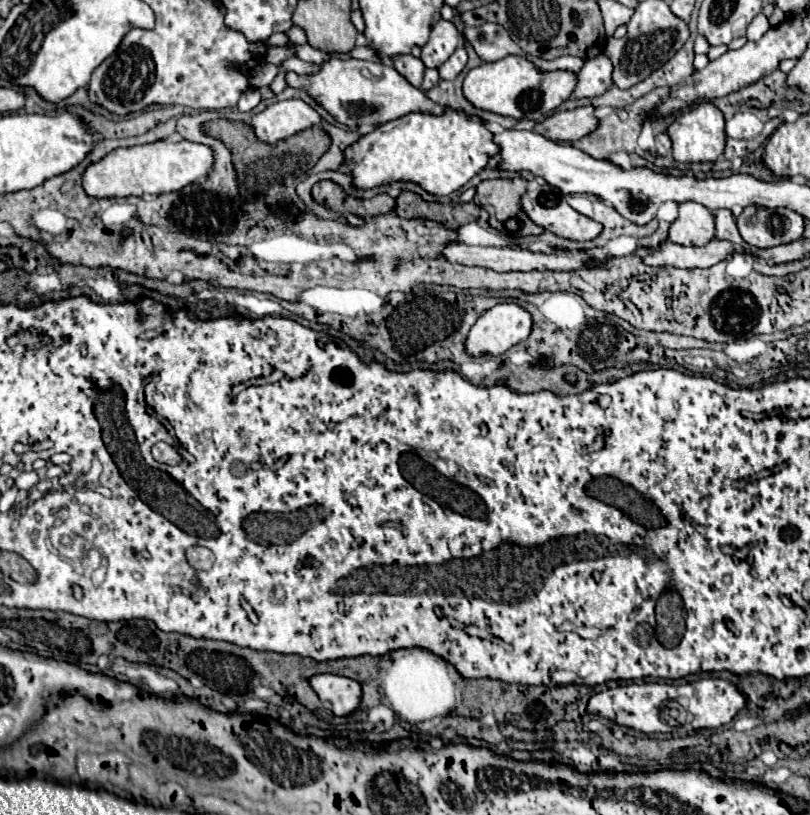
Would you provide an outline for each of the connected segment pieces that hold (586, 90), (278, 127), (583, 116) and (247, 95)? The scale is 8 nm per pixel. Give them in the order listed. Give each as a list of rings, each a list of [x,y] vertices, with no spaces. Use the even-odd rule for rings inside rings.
[[[604,55],[584,61],[582,69],[576,75],[574,99],[592,99],[600,97],[612,85],[612,65]]]
[[[300,99],[272,103],[262,113],[256,113],[250,119],[250,127],[254,135],[260,141],[270,145],[302,129],[310,129],[312,125],[318,125],[318,123],[320,123],[320,115]]]
[[[576,107],[570,111],[558,111],[544,121],[536,123],[534,133],[544,135],[550,141],[578,141],[586,133],[594,131],[596,125],[594,107]]]
[[[250,87],[250,89],[246,89],[246,91],[242,93],[242,97],[240,97],[240,101],[238,101],[238,109],[240,109],[240,111],[252,111],[260,101],[262,101],[260,89]]]

